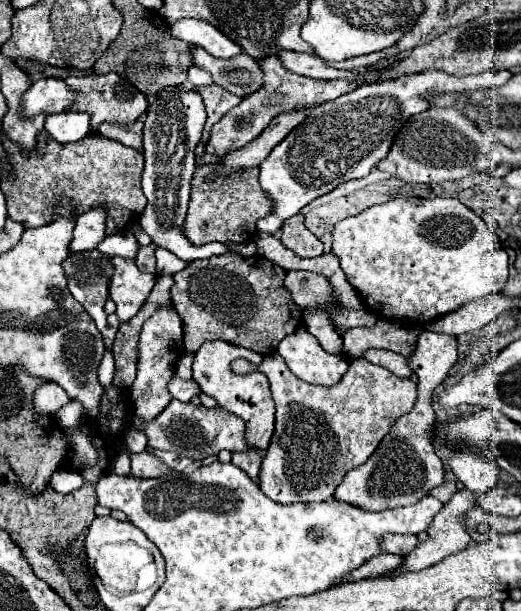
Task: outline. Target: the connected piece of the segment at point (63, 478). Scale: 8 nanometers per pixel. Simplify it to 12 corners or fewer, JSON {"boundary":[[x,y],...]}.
{"boundary":[[60,468],[49,484],[68,494],[81,488],[84,478],[77,471]]}

